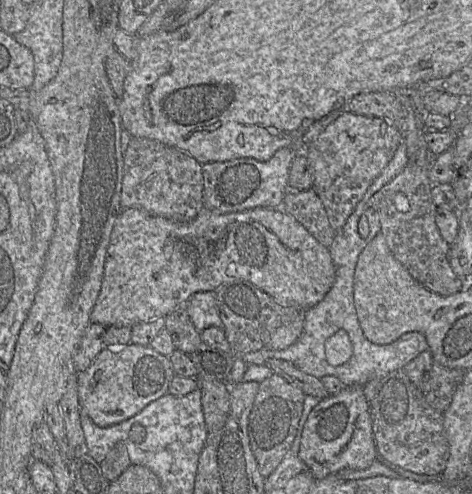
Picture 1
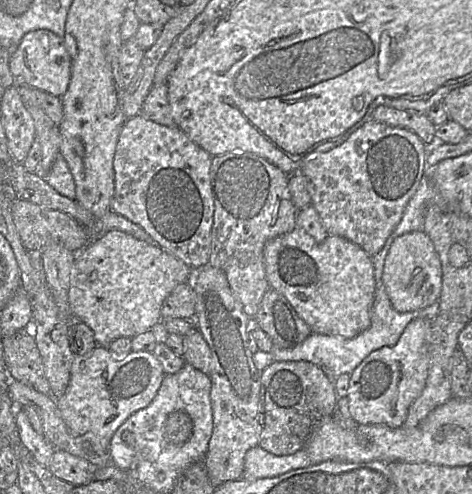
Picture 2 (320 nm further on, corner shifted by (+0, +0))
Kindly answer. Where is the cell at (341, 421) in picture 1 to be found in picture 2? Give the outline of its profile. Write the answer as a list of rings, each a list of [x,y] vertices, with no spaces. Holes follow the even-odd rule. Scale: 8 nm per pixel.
[[[417,317],[405,328],[396,345],[368,355],[350,374],[348,408],[359,425],[401,427],[410,405],[420,396],[428,377],[429,357],[425,344],[431,320]]]

